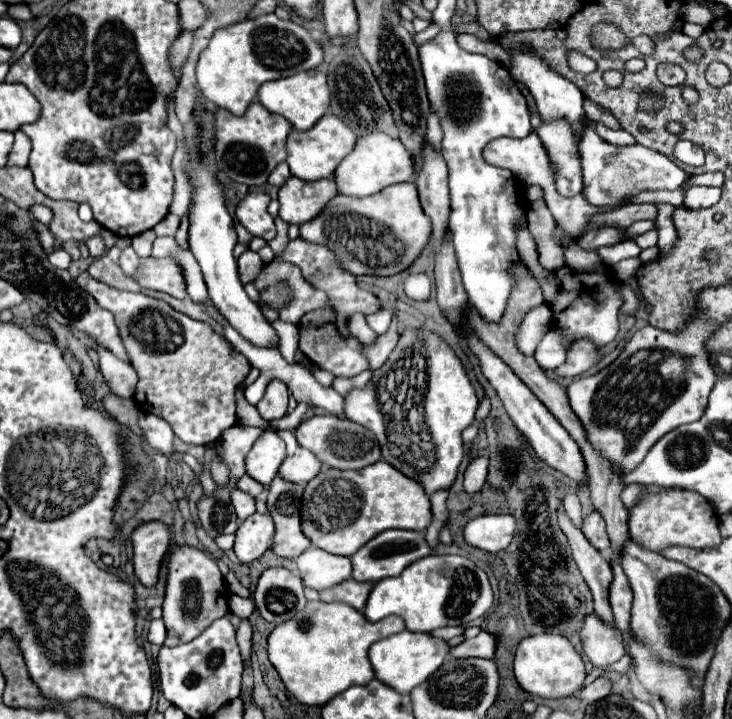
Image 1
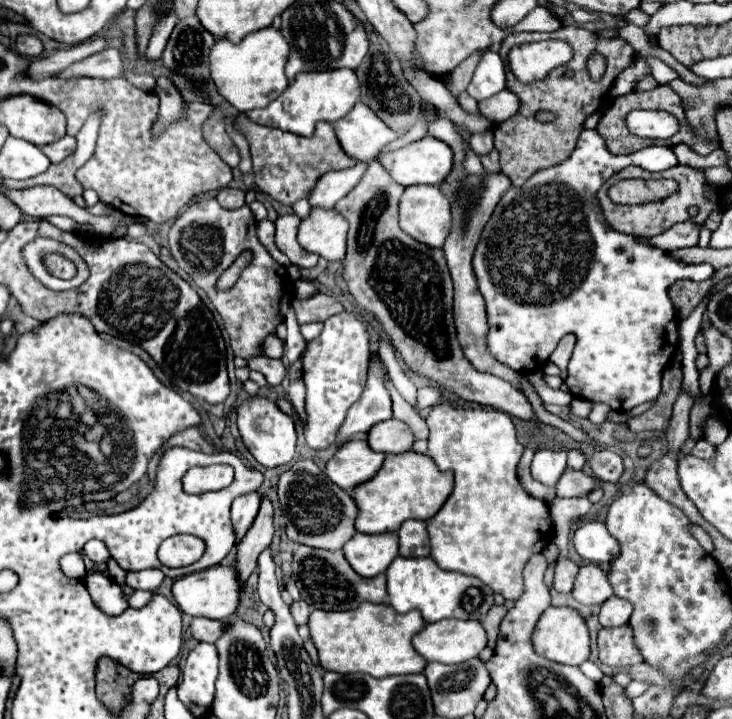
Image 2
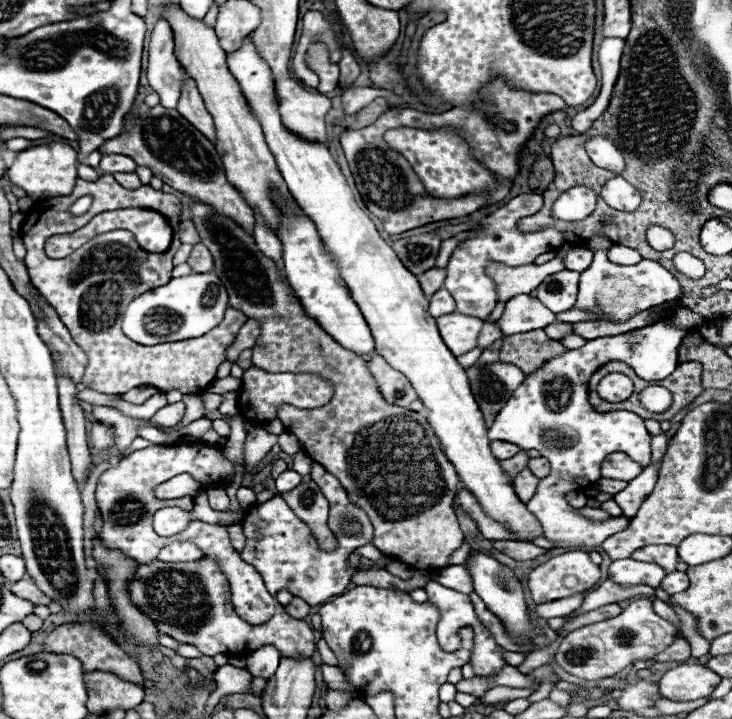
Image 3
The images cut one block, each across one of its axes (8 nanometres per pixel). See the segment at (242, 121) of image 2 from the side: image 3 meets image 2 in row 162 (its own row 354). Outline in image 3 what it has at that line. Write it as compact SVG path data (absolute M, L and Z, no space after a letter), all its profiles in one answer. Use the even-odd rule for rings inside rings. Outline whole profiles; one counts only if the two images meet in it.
M192 200L190 210L202 244L214 256L214 272L228 290L230 306L260 320L262 334L252 348L252 364L264 372L314 372L334 384L334 398L326 406L286 412L286 432L294 434L304 444L306 454L334 474L350 500L366 510L374 524L374 546L382 554L416 570L448 568L452 552L464 542L452 508L460 480L440 450L434 430L426 428L428 420L418 412L384 402L364 360L340 348L318 328L314 318L306 316L298 298L290 296L274 262L256 248L252 236L202 202ZM392 422L398 426L386 426ZM360 432L362 440L356 442Z

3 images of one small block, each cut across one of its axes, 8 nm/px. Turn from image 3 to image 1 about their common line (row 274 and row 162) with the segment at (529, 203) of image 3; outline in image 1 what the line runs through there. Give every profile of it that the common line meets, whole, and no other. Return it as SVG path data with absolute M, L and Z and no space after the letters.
M442 28L434 40L420 46L420 60L422 60L422 72L424 72L430 104L436 108L442 120L442 130L444 130L442 156L450 172L450 200L452 200L450 232L454 238L454 249L460 272L462 272L464 288L468 292L470 304L480 312L480 316L486 322L492 322L492 320L498 322L504 314L508 296L514 286L514 278L510 276L510 264L512 260L518 258L514 222L522 214L524 198L520 192L520 184L516 182L512 172L488 164L482 156L482 150L490 140L500 138L500 136L510 136L510 138L528 136L530 112L528 112L522 92L516 88L516 82L512 80L508 70L482 54L470 54L462 50L456 42L456 34L450 28Z

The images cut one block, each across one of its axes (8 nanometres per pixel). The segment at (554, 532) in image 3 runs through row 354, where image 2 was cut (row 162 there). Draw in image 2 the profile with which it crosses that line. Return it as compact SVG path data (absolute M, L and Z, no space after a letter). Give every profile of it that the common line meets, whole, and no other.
M582 130L576 148L568 160L544 168L528 178L520 188L512 186L498 202L492 218L484 226L474 254L474 274L488 312L488 352L508 368L530 374L546 366L548 356L560 338L574 334L578 344L570 358L568 388L576 398L604 402L612 410L632 410L660 394L662 372L678 352L678 316L674 312L668 288L676 280L708 280L710 264L686 264L670 252L642 242L632 234L622 234L604 220L596 200L600 186L626 166L640 166L648 172L660 172L676 166L676 154L668 146L652 145L630 156L612 156L596 130Z

